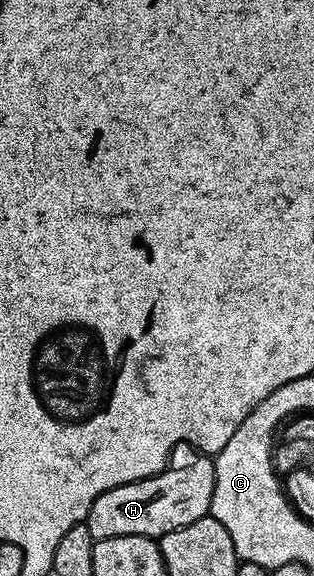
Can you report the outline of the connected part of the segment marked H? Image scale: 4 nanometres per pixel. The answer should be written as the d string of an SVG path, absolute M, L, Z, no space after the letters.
M195 458L199 459L184 467L171 465L158 475L117 485L117 489L101 493L101 497L93 501L85 520L89 533L95 540L126 535L158 537L173 529L193 525L198 519L208 518L215 488L215 465L210 458Z

